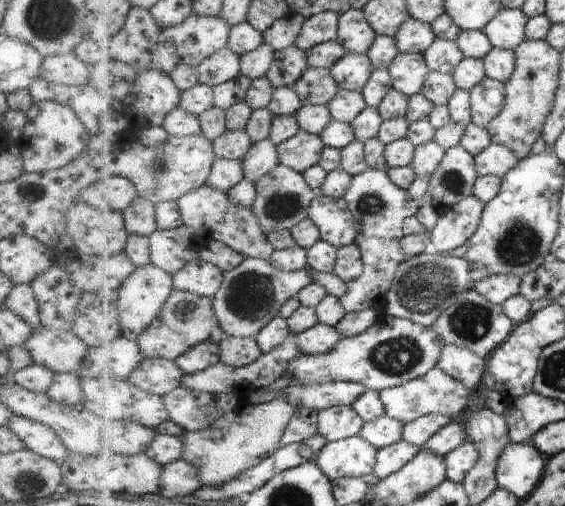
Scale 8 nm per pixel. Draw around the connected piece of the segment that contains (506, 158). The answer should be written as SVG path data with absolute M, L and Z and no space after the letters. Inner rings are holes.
M495 142L476 158L481 175L493 175L502 179L521 163L514 149Z

